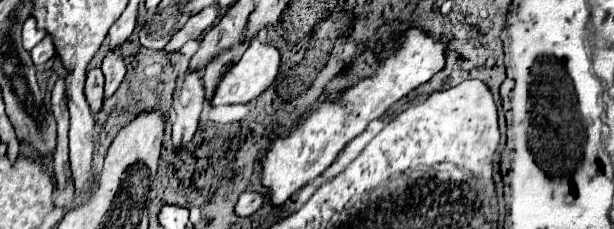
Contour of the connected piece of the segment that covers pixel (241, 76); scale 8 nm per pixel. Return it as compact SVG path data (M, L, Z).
M251 39L245 55L233 65L229 67L229 71L225 75L221 75L215 93L211 97L211 105L229 105L229 103L247 103L251 99L255 99L257 95L261 95L277 77L279 73L279 51L273 45L261 43L257 39Z

